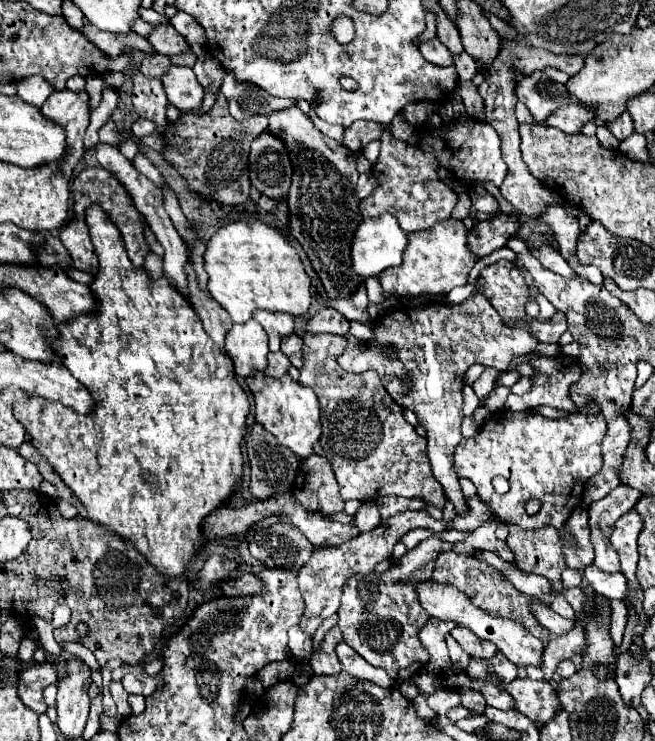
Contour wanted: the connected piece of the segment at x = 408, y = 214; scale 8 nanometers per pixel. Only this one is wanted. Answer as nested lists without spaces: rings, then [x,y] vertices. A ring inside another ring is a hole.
[[[384,124],[380,142],[382,142],[382,150],[376,164],[372,166],[372,176],[378,180],[378,186],[368,198],[360,202],[360,214],[380,216],[388,212],[398,220],[400,228],[406,234],[430,230],[434,222],[448,220],[452,208],[458,201],[458,194],[444,180],[440,180],[438,158],[418,146],[410,146],[402,140],[392,138],[390,124]]]

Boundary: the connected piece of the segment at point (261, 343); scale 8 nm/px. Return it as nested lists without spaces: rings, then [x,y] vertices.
[[[254,320],[232,326],[230,334],[226,334],[226,350],[234,360],[234,370],[240,378],[262,372],[268,366],[266,332]]]

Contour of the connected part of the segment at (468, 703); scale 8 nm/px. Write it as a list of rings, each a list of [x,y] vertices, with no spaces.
[[[460,690],[460,694],[462,694],[462,706],[464,706],[464,708],[472,710],[474,714],[482,714],[482,712],[484,712],[486,700],[484,700],[482,694],[472,692],[472,690]]]

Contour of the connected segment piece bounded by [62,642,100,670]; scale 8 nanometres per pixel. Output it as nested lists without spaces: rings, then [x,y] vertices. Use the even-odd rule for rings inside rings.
[[[66,642],[66,644],[62,646],[62,650],[64,650],[66,654],[70,654],[70,656],[82,656],[82,658],[84,658],[84,662],[86,662],[90,668],[100,670],[100,666],[98,666],[98,662],[96,662],[94,654],[92,654],[86,646],[82,646],[82,644],[78,644],[78,642]]]

